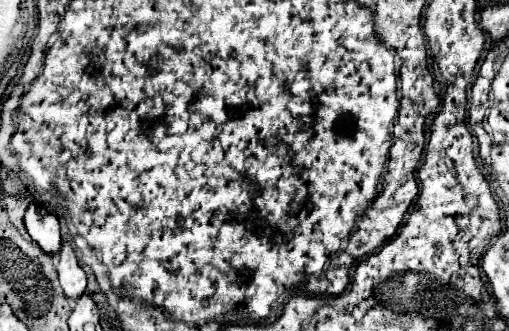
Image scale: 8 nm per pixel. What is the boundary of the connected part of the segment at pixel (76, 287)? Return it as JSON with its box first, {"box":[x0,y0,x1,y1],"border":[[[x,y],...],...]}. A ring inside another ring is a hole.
{"box":[58,244,86,300],"border":[[[62,244],[58,276],[60,276],[62,290],[70,300],[78,300],[80,296],[86,294],[86,274],[80,268],[70,244]]]}

